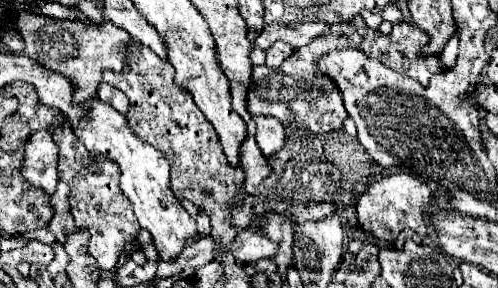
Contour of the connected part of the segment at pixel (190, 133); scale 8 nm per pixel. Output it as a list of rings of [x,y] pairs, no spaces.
[[[131,42],[129,66],[125,72],[107,72],[103,80],[113,88],[119,88],[129,98],[131,110],[127,112],[127,120],[131,128],[143,140],[159,148],[169,160],[171,188],[177,190],[177,198],[189,200],[199,212],[205,212],[213,226],[211,236],[221,244],[229,244],[237,234],[231,220],[233,210],[237,208],[235,198],[243,188],[245,174],[239,166],[231,166],[227,162],[213,126],[205,120],[205,116],[201,116],[201,110],[193,104],[193,98],[173,82],[173,66],[143,44]]]

